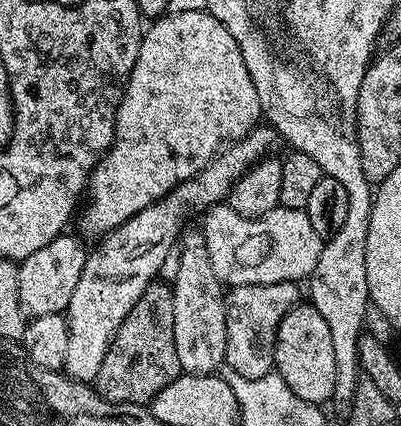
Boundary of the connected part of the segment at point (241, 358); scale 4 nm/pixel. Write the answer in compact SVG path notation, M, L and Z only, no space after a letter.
M297 282L265 285L233 285L227 290L225 303L226 349L224 365L232 368L248 383L266 376L274 369L276 332L282 319L301 300L302 289Z

